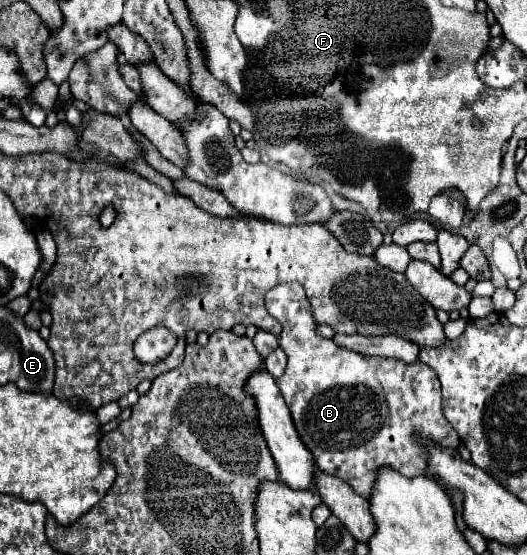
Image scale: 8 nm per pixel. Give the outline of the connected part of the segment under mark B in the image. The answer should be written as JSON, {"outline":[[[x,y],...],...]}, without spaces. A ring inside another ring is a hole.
{"outline":[[[278,284],[272,288],[266,294],[266,310],[282,324],[280,346],[288,356],[288,370],[278,378],[280,392],[290,408],[300,440],[312,452],[312,458],[322,472],[342,478],[360,496],[368,498],[378,466],[392,466],[404,476],[424,474],[426,462],[422,462],[422,450],[414,442],[414,432],[440,442],[442,446],[458,446],[458,434],[442,414],[440,382],[432,368],[424,366],[420,360],[414,364],[404,364],[388,358],[366,358],[318,336],[314,332],[316,322],[310,314],[310,304],[302,286],[298,284]]]}

